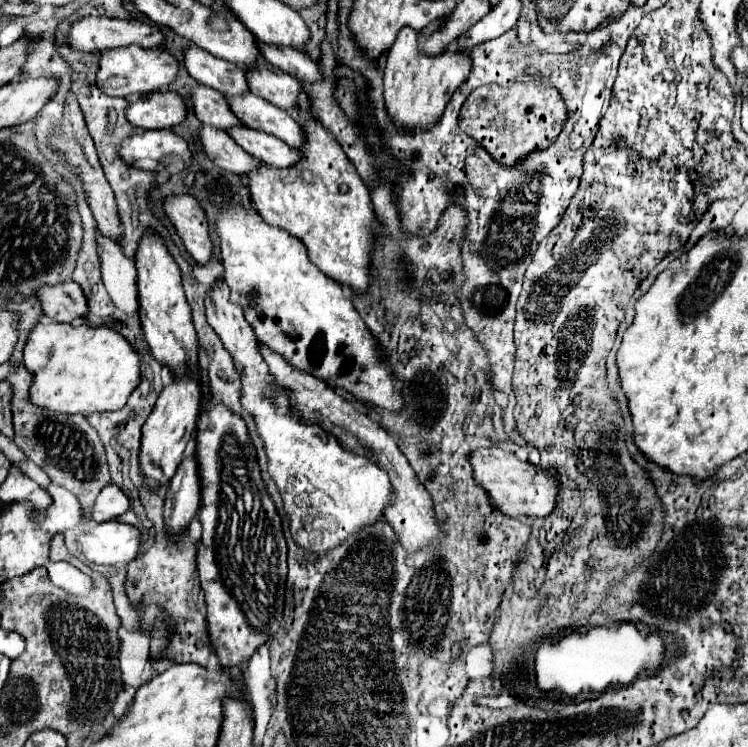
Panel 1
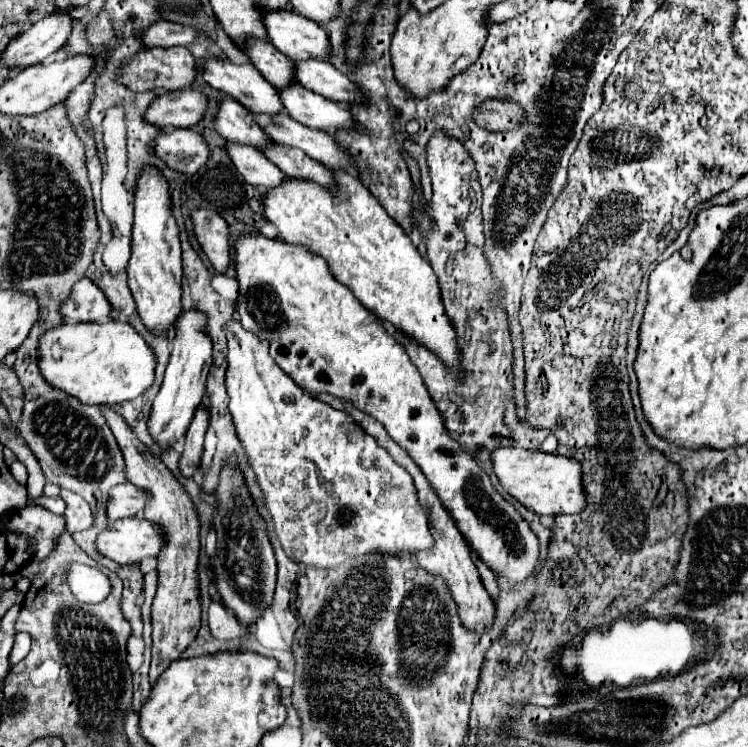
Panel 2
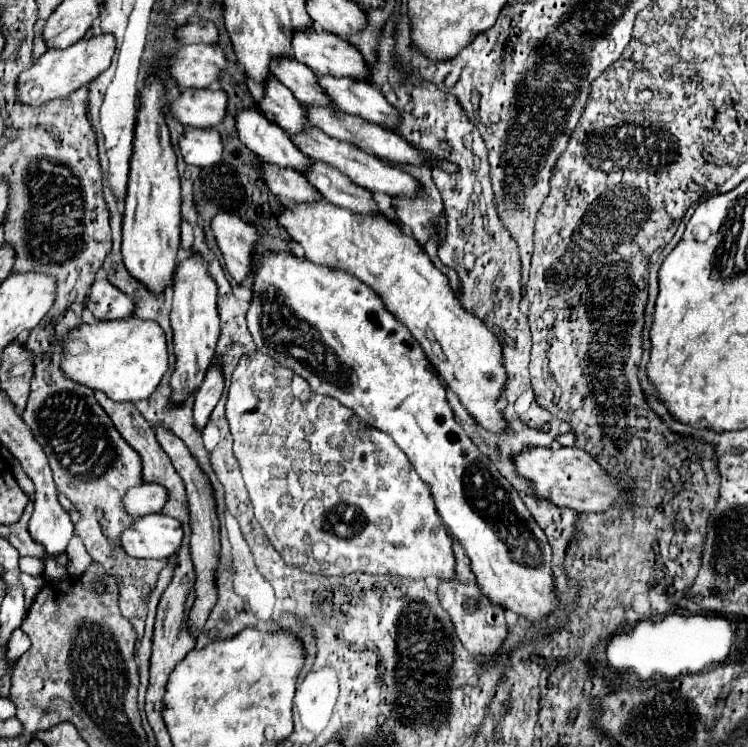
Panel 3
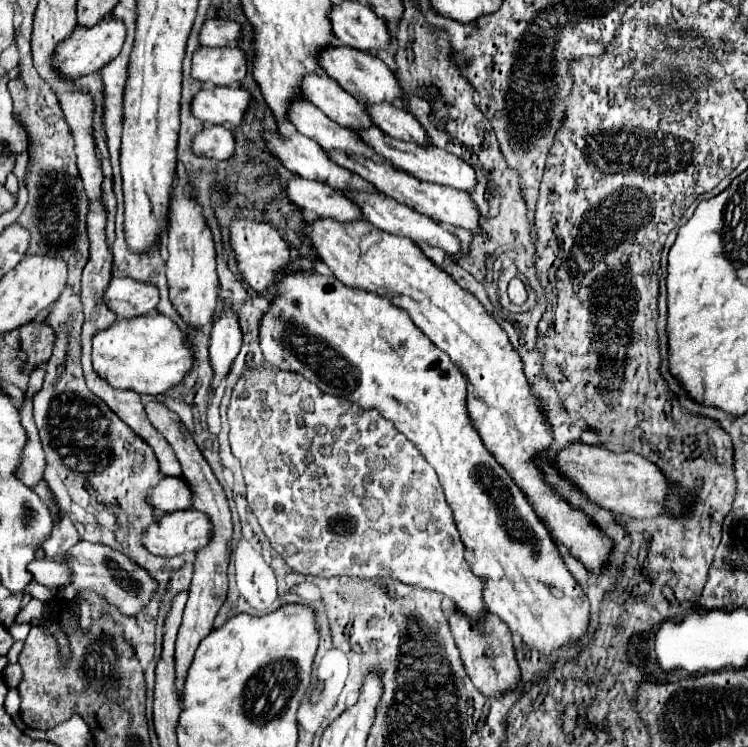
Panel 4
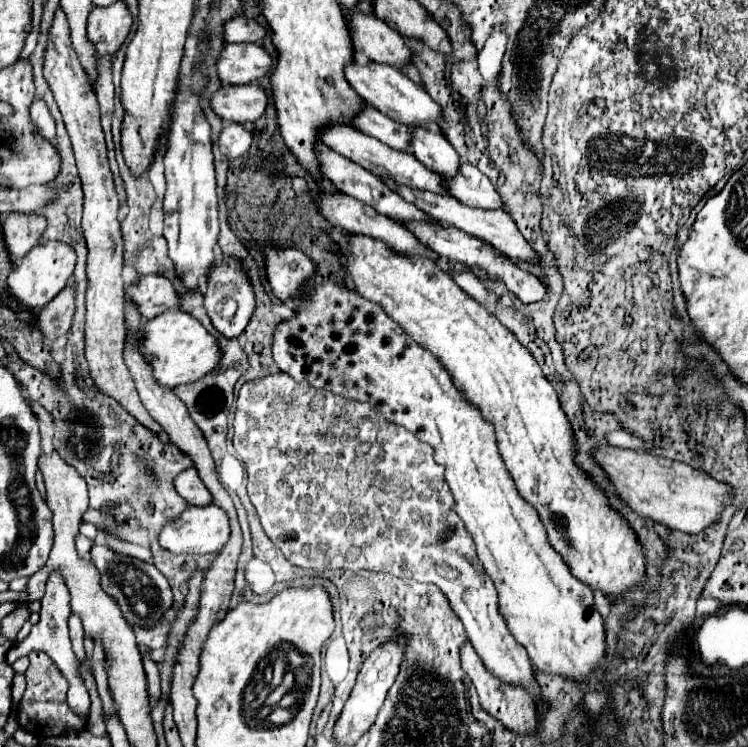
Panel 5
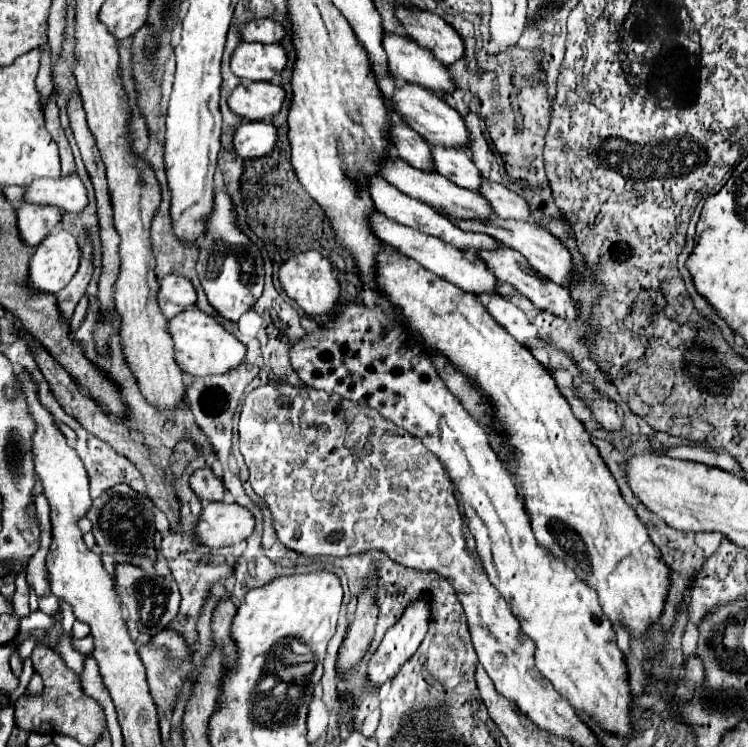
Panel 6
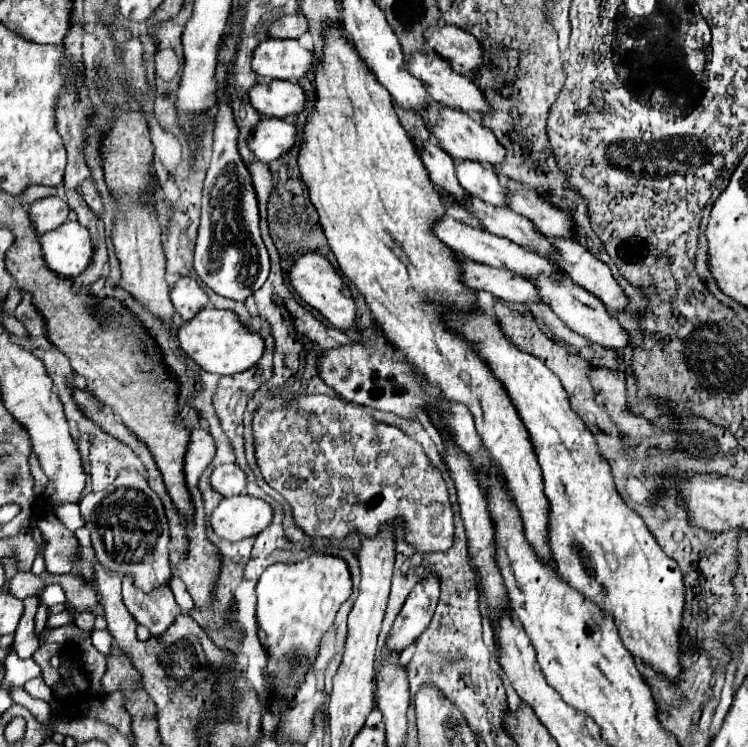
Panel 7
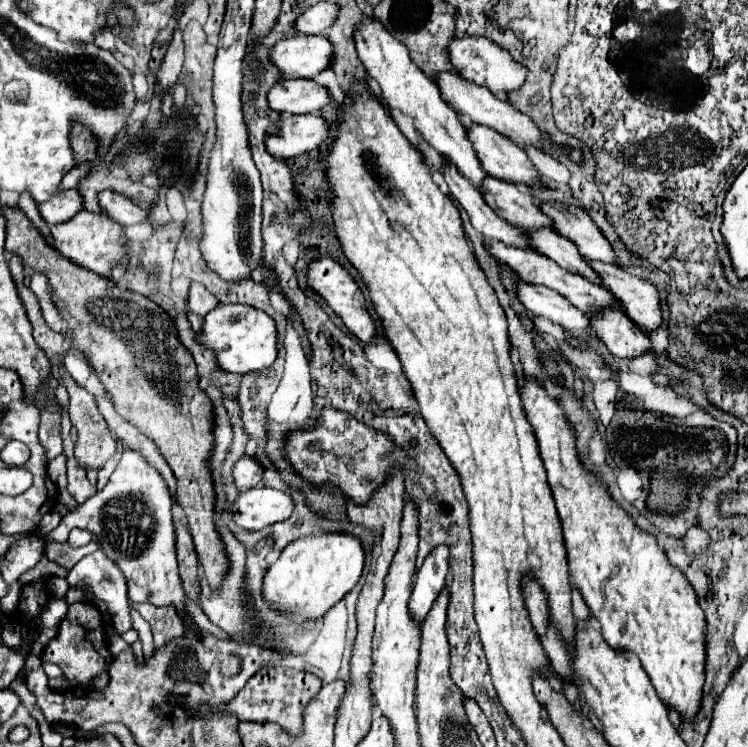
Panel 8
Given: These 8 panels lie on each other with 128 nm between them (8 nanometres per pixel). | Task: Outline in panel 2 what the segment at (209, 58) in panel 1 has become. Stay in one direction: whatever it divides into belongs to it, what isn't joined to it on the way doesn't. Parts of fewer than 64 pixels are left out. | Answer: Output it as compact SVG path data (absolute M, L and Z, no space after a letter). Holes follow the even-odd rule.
M208 60L204 64L202 78L210 86L226 92L228 96L244 104L252 114L266 114L270 118L276 118L284 112L284 104L280 102L280 92L272 84L268 84L268 80L264 80L264 76L260 76L260 72L256 72L256 66L252 64L238 66L238 64L232 64L230 60Z

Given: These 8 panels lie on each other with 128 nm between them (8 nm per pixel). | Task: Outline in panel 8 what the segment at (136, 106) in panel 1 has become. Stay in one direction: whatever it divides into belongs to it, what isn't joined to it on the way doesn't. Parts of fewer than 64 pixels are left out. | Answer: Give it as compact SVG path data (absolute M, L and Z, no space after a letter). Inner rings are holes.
M282 74L282 82L278 82L270 94L268 104L272 110L282 114L318 114L326 104L332 102L330 92L308 78L288 78Z

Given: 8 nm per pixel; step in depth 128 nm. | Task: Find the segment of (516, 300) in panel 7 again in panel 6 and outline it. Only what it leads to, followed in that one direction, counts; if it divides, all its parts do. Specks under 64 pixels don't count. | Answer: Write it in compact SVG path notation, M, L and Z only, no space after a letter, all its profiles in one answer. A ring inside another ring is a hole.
M376 214L372 216L372 230L376 232L376 236L380 234L380 238L390 244L392 248L396 248L398 252L402 252L408 258L414 258L418 264L422 264L424 268L428 268L430 272L442 276L444 280L450 280L452 284L460 286L466 292L472 292L476 296L480 294L496 294L496 286L498 286L498 278L488 270L486 262L482 262L474 252L464 252L460 248L454 248L450 244L444 244L442 240L436 240L434 236L416 232L408 226L396 224L394 220L388 220L384 214Z

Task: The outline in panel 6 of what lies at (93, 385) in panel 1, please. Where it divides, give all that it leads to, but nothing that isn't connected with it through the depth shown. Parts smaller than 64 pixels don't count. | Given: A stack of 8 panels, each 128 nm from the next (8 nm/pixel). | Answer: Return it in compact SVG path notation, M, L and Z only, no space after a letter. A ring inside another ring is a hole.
M196 306L170 320L170 334L174 338L176 362L190 376L228 374L246 360L246 346L236 336L232 336L214 316L202 312Z

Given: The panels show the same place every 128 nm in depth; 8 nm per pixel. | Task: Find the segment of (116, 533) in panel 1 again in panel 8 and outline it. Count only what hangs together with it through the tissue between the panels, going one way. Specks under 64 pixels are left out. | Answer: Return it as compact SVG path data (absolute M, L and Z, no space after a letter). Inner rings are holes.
M256 486L248 492L242 492L232 506L236 512L236 524L248 530L262 530L274 522L282 522L290 518L294 508L296 502L288 492L270 486Z

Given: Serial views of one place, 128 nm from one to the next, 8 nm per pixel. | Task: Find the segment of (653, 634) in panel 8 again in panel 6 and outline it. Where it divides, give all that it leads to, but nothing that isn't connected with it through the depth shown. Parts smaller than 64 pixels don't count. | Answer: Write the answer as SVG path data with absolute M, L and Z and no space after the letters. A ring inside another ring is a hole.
M400 254L378 256L378 288L392 298L392 304L400 308L406 316L408 326L422 336L426 348L444 354L458 370L468 374L468 378L488 396L496 408L496 420L508 434L508 444L516 450L516 460L512 462L512 474L516 488L524 498L528 508L532 530L540 546L548 548L554 558L564 560L580 580L596 590L598 600L610 622L620 624L630 634L640 640L648 638L648 630L660 620L664 612L664 602L670 592L672 570L660 558L660 550L652 544L644 524L630 508L610 474L606 462L602 460L598 448L592 444L584 424L572 414L570 404L560 394L550 372L532 356L532 352L514 340L478 302L474 294L456 288L448 280L428 272L412 258Z

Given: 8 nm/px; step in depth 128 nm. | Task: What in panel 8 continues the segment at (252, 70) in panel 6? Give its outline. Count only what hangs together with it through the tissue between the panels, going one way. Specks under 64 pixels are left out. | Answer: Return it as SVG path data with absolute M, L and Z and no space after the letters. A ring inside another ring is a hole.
M304 36L282 40L272 50L272 62L288 78L314 78L330 68L334 46L326 36Z

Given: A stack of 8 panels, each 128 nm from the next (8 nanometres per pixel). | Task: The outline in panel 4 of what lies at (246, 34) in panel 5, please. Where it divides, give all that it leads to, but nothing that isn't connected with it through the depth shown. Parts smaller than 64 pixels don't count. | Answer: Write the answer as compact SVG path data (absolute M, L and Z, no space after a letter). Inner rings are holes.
M206 20L200 32L202 46L236 46L242 38L242 26L234 20Z

